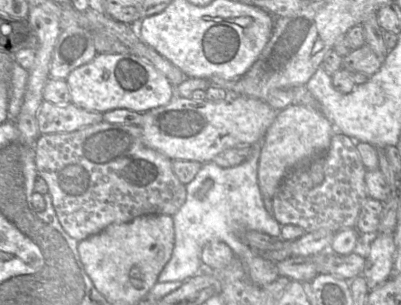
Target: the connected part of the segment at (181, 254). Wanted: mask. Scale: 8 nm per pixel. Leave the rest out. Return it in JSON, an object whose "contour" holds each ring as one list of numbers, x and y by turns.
{"contour":[[260,139,251,145,252,154,247,161,229,168,220,167,212,161,206,162,202,164,194,179,185,185,185,202,179,210,172,215,174,225,174,245,172,253,170,259,159,273,157,282,184,282,196,276,201,271,202,249,204,245,211,240,222,241,228,245,234,255,241,260,246,268,244,261,245,243,242,240,242,236,246,231,255,230,274,238,280,237,281,225,266,211,258,186,258,165,262,149,262,140,263,139]]}

